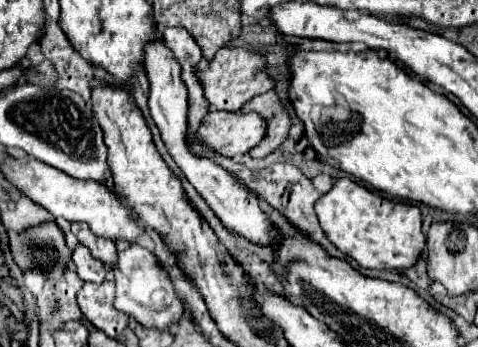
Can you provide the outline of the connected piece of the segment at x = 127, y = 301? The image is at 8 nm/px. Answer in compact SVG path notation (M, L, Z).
M132 245L126 251L120 251L114 275L116 275L114 307L118 311L128 313L132 319L142 323L144 327L168 329L172 321L184 315L184 307L172 289L172 281L168 273L158 265L156 255L150 253L148 249L140 245Z

